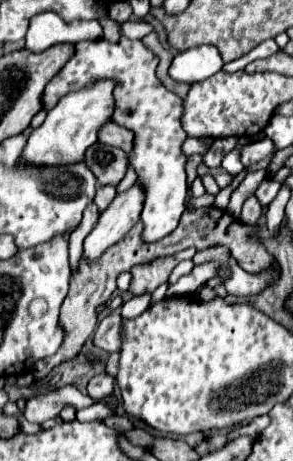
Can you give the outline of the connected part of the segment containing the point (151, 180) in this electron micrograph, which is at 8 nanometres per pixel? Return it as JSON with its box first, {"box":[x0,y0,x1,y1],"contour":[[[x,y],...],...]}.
{"box":[43,37,187,243],"contour":[[[121,37],[117,43],[109,43],[105,39],[97,41],[81,41],[75,45],[75,55],[67,61],[67,65],[53,77],[53,81],[45,87],[43,105],[45,109],[53,109],[55,103],[69,91],[77,91],[101,77],[111,77],[119,85],[115,87],[115,111],[113,121],[117,125],[129,127],[135,133],[133,153],[129,155],[129,165],[135,167],[139,175],[139,183],[145,187],[147,199],[143,205],[141,221],[143,233],[141,239],[145,243],[155,243],[169,235],[181,219],[181,213],[187,207],[187,179],[185,179],[185,161],[181,155],[181,143],[185,141],[185,131],[181,127],[181,97],[167,91],[161,81],[155,77],[155,67],[159,57],[153,55],[141,41],[131,41]]]}

